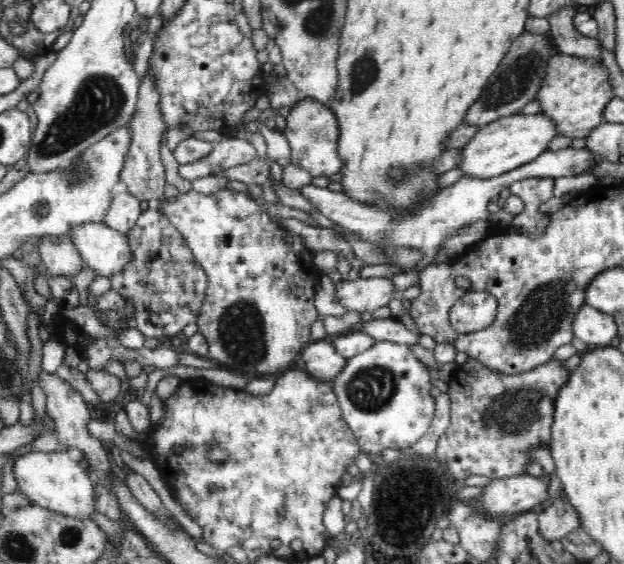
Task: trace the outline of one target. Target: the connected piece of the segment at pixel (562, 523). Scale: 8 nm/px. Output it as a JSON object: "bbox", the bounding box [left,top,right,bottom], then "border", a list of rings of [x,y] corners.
{"bbox":[537,497,580,542],"border":[[[566,497],[555,498],[553,504],[537,514],[538,532],[548,542],[558,541],[564,536],[574,536],[575,530],[580,527],[580,516]]]}

